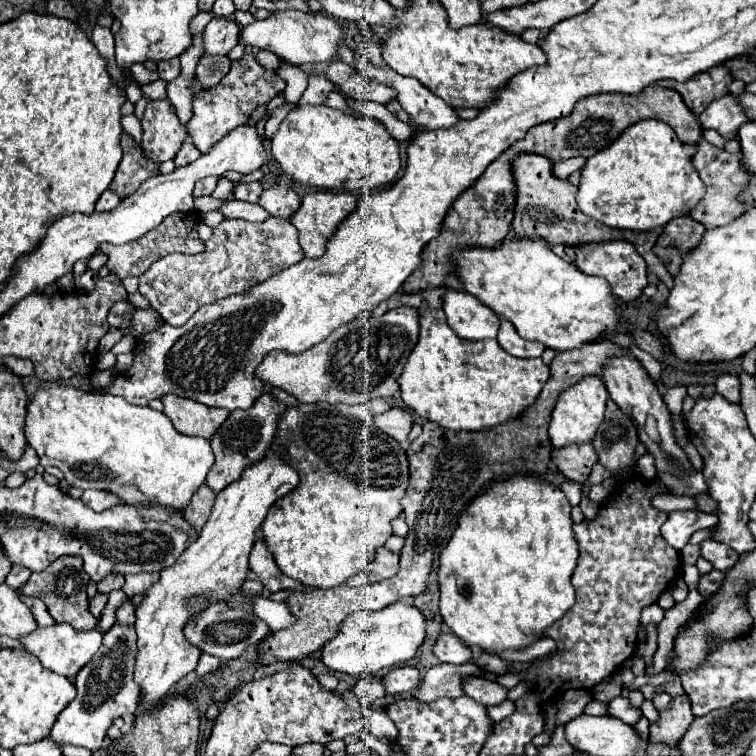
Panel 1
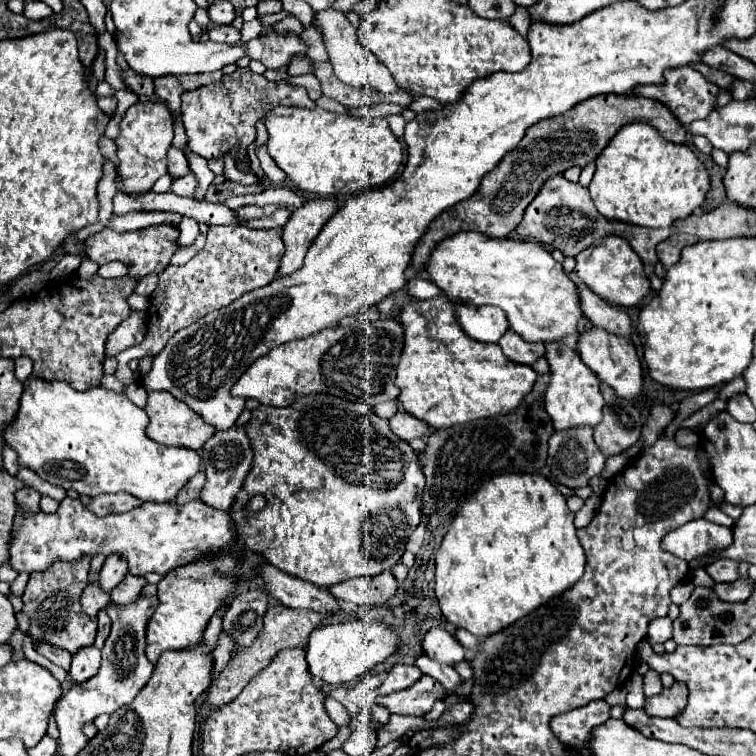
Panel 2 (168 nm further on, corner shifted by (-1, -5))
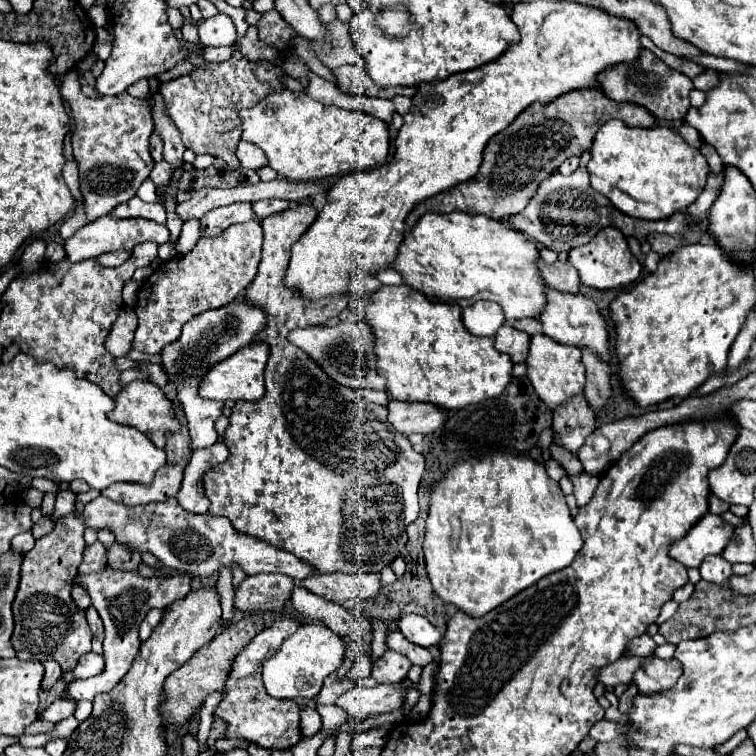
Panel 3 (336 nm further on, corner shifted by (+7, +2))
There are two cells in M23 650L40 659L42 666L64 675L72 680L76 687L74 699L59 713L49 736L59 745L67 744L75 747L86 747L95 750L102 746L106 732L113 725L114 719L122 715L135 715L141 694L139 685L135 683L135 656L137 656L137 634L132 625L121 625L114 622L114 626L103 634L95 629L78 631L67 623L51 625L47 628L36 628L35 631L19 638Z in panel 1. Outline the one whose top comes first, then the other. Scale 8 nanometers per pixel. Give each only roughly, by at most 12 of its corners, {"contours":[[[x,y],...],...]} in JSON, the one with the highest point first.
{"contours":[[[114,622],[72,679],[74,699],[49,736],[102,746],[135,715],[137,634]],[[67,623],[19,638],[43,667],[76,678],[103,634]]]}

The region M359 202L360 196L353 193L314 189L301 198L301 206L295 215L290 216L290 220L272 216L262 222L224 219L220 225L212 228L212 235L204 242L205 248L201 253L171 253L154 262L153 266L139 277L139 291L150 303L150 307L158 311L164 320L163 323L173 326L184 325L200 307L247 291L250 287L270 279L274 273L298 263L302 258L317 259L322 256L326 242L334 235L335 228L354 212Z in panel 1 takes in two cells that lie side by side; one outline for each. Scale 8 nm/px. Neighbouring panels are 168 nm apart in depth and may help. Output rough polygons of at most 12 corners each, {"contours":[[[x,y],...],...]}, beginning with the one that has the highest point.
{"contours":[[[317,189],[290,223],[304,258],[324,254],[360,196]],[[224,219],[140,293],[173,326],[304,258],[296,227]]]}

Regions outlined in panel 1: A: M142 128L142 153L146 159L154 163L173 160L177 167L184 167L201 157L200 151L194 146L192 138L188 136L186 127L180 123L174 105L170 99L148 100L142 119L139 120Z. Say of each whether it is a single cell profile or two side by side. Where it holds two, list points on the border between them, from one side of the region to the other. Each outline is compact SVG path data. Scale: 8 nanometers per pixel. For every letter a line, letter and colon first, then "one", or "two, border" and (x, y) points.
A: two, border (188, 136), (179, 146), (173, 160)

